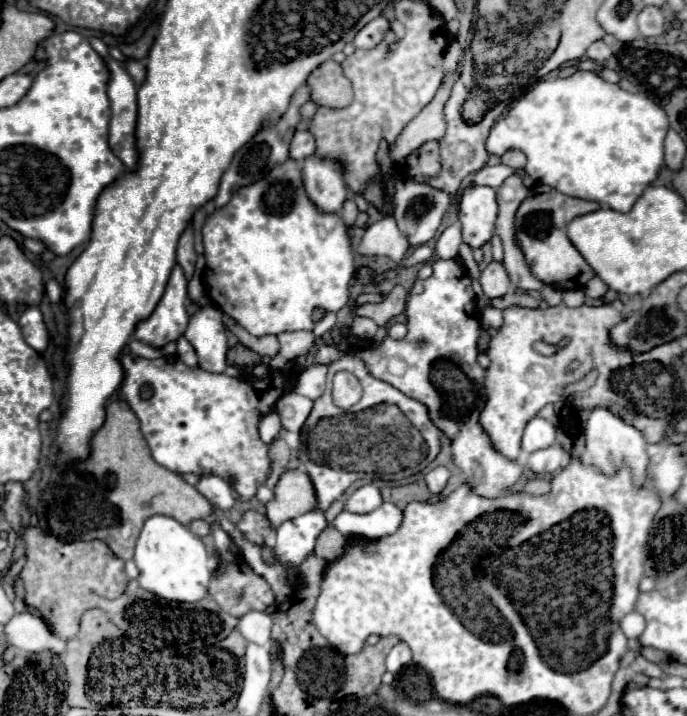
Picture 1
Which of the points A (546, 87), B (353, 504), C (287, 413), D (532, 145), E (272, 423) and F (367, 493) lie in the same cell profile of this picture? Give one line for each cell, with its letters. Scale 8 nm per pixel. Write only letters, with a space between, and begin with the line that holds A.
A D
B F
C
E

